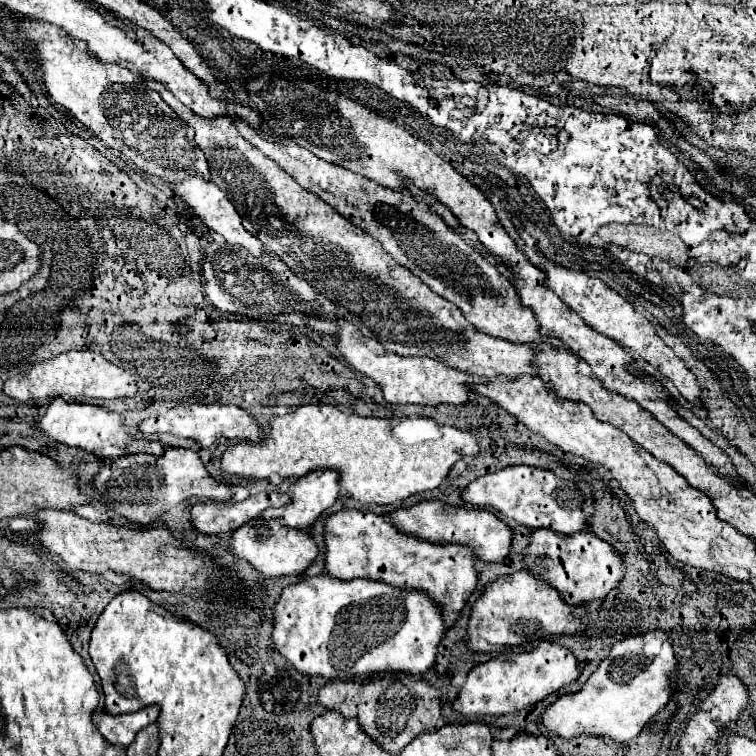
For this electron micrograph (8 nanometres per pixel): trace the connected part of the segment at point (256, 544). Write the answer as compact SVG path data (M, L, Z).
M255 518L243 524L243 528L233 532L231 546L239 558L251 562L259 572L263 572L269 578L285 574L303 574L317 560L319 554L317 542L307 530L281 526L275 518Z

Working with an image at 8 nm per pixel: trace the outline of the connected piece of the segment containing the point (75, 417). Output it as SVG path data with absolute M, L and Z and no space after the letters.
M53 398L49 404L47 412L39 418L37 426L49 434L55 442L67 444L67 446L77 446L83 448L103 460L111 460L117 456L125 456L127 448L133 448L131 452L149 452L153 456L161 456L165 448L159 442L147 442L147 440L137 440L129 434L125 434L125 424L123 418L107 408L101 406L91 406L91 404L77 404L77 402L65 402L61 398Z

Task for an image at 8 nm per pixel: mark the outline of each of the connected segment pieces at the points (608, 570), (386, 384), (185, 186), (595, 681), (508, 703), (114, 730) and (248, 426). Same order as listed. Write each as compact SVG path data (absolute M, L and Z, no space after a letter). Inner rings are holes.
M547 528L533 530L531 544L525 554L525 566L533 576L541 576L541 580L547 580L571 606L605 598L613 588L617 588L625 574L621 554L609 542L601 540L589 530L567 536Z
M337 320L335 322L339 334L335 338L335 344L343 358L357 368L361 374L373 378L381 390L383 398L389 404L419 404L419 406L439 406L439 404L451 404L451 406L463 406L469 402L473 390L469 386L485 382L485 378L471 376L467 372L453 370L441 362L435 362L431 358L405 358L395 352L389 352L383 344L377 340L365 338L351 322Z
M193 174L187 176L183 182L173 182L171 190L185 202L185 204L195 204L197 206L197 214L199 220L209 228L215 230L217 234L221 234L231 246L241 246L245 248L249 254L253 256L263 256L263 244L261 240L257 240L253 234L249 234L243 224L241 224L241 216L235 210L235 206L229 202L229 198L225 196L223 190L219 190L211 180L205 180L201 174Z
M665 630L645 632L617 642L609 656L589 676L581 692L561 696L543 712L543 724L561 738L577 738L581 734L601 736L607 740L633 740L649 720L661 712L679 690L677 656Z
M547 640L547 642L541 642L535 650L531 652L523 652L523 654L511 654L511 656L505 656L505 660L501 658L493 658L489 662L483 662L479 666L475 666L469 674L467 674L467 682L463 684L457 700L453 702L453 710L461 712L463 716L499 716L499 714L513 714L513 712L519 712L523 708L529 708L541 700L545 700L549 694L569 686L571 682L575 682L579 678L581 670L579 670L579 662L577 658L573 656L571 650Z
M145 706L137 712L117 714L117 716L95 712L93 724L109 744L129 746L141 728L153 724L159 718L159 710L161 710L159 706Z
M191 404L191 406L175 406L171 408L167 414L157 416L157 418L149 418L143 420L139 430L149 436L149 434L161 434L161 432L169 432L175 436L183 436L183 438L191 438L197 444L201 444L203 448L209 448L211 444L215 444L221 438L227 440L249 440L249 442L259 442L263 438L263 430L259 426L259 422L243 408L239 406L225 406L225 404Z

